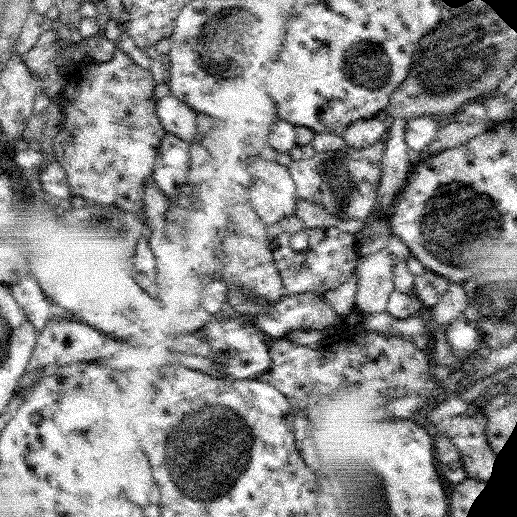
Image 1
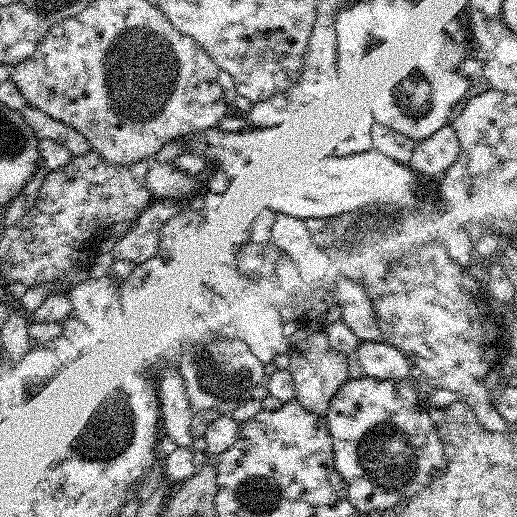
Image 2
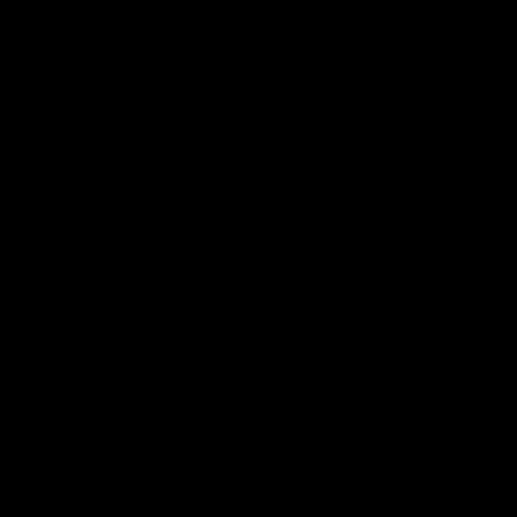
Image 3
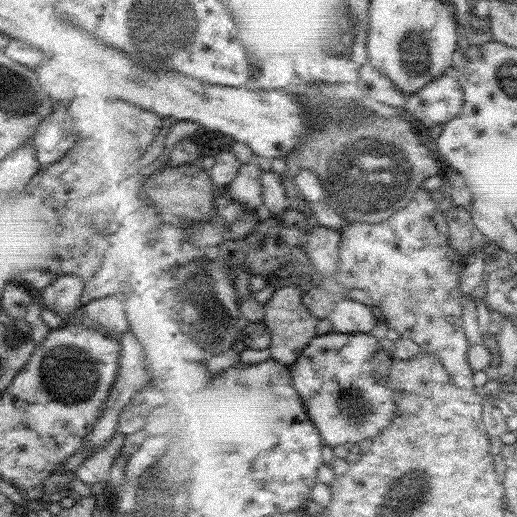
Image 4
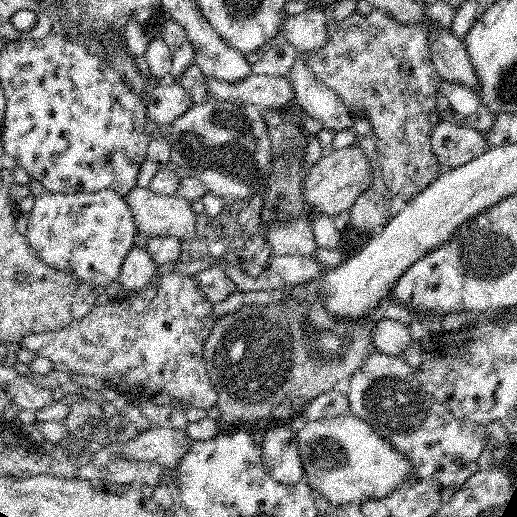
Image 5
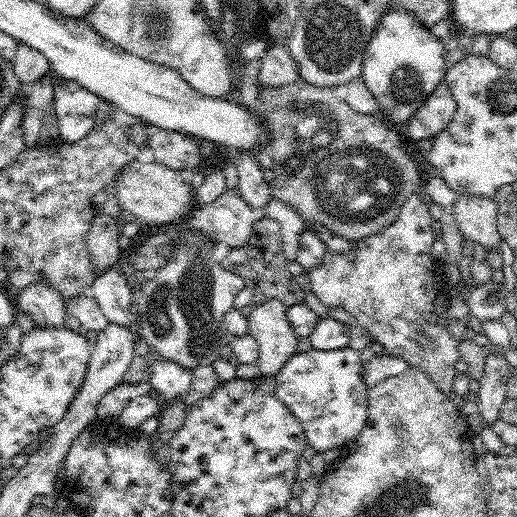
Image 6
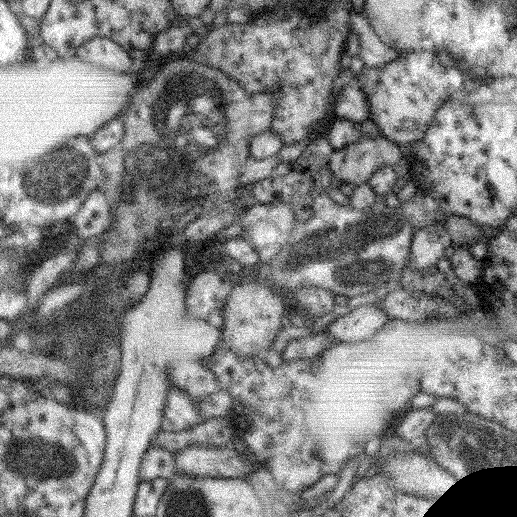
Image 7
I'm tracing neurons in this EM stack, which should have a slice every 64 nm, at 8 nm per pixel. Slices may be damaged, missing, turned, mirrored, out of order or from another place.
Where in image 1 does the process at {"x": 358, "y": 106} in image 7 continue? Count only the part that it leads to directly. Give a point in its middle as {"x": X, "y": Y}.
{"x": 176, "y": 117}

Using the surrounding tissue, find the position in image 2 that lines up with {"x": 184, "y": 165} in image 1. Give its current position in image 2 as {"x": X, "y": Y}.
{"x": 352, "y": 325}

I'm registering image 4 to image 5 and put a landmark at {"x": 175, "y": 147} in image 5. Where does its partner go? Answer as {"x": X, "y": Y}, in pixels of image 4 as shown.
{"x": 221, "y": 345}

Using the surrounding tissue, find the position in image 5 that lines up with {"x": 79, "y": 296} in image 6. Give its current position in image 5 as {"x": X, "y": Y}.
{"x": 289, "y": 62}

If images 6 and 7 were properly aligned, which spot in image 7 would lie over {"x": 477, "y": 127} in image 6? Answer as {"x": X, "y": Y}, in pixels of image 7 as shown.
{"x": 109, "y": 13}

